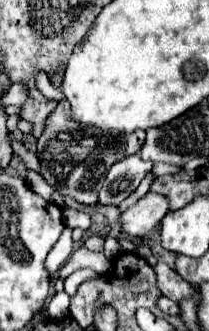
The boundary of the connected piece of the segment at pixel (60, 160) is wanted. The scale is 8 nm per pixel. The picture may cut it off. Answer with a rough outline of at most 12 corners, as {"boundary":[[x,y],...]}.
{"boundary":[[63,99],[37,139],[41,175],[61,195],[99,201],[111,165],[141,149],[71,121]]}

